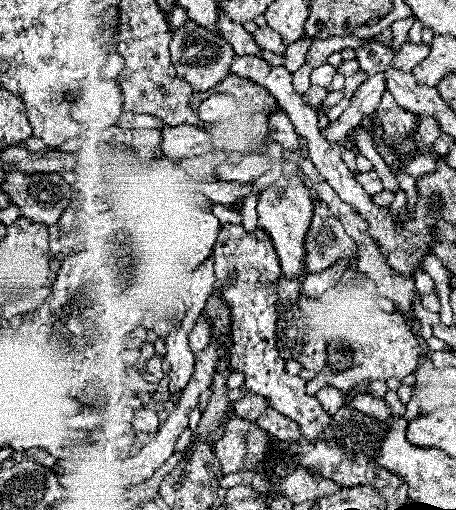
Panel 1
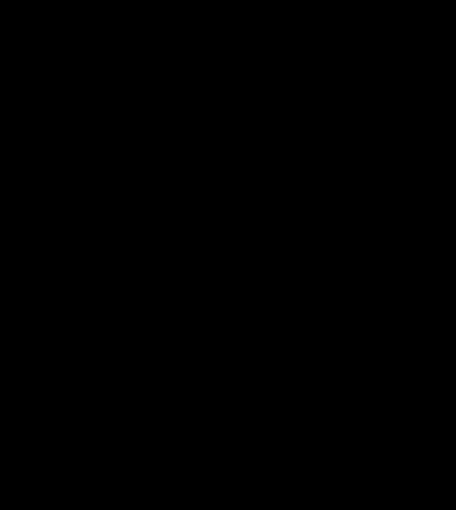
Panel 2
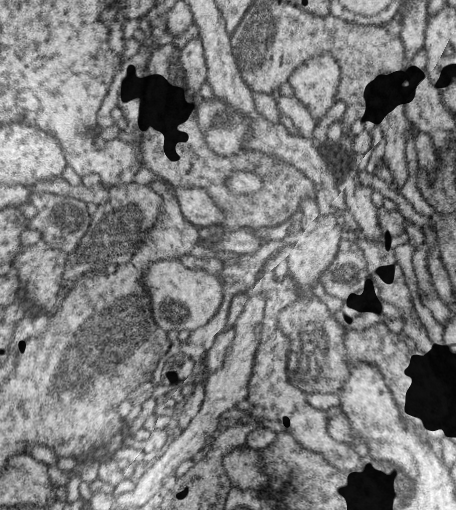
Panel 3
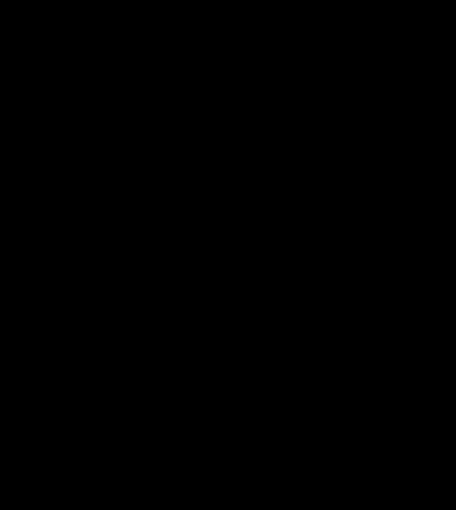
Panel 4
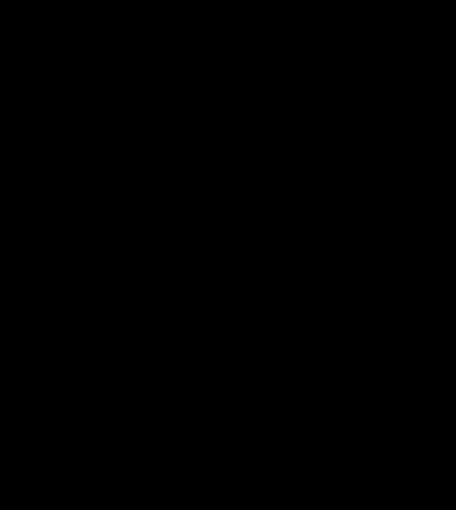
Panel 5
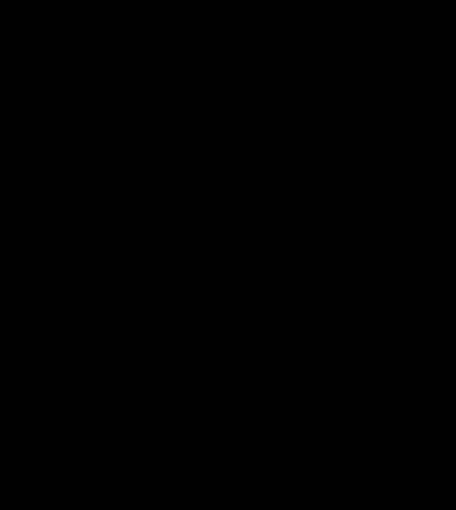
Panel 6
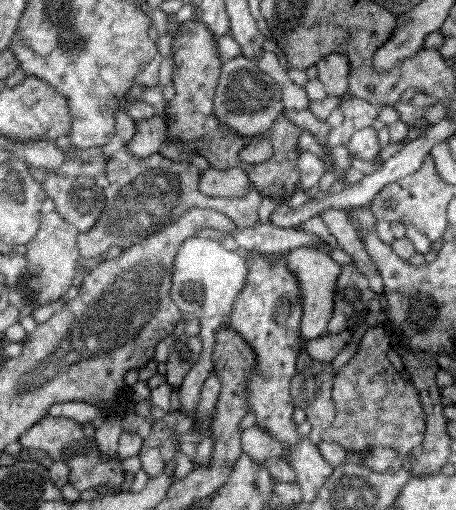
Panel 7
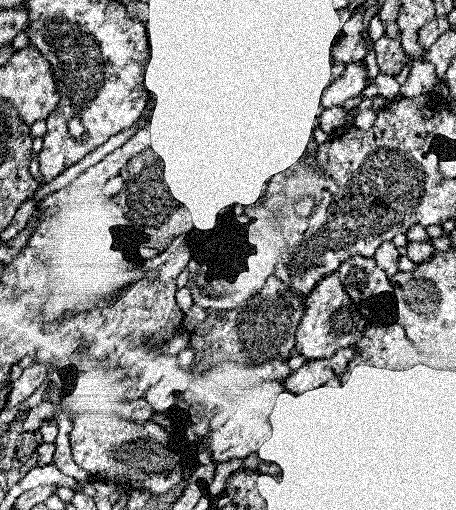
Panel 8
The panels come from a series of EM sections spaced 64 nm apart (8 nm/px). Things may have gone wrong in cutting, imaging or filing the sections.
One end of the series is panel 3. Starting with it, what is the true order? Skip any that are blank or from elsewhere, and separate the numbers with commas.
3, 1, 7, 8

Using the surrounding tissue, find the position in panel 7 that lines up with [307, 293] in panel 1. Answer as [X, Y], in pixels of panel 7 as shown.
[323, 348]

